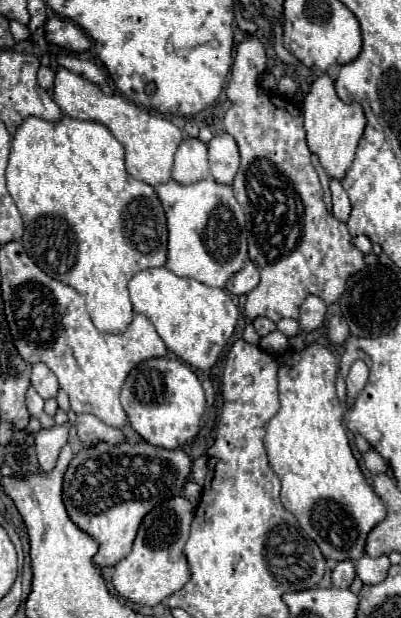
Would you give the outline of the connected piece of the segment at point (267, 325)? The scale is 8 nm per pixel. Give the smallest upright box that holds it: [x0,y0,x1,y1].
[253,317,275,337]

